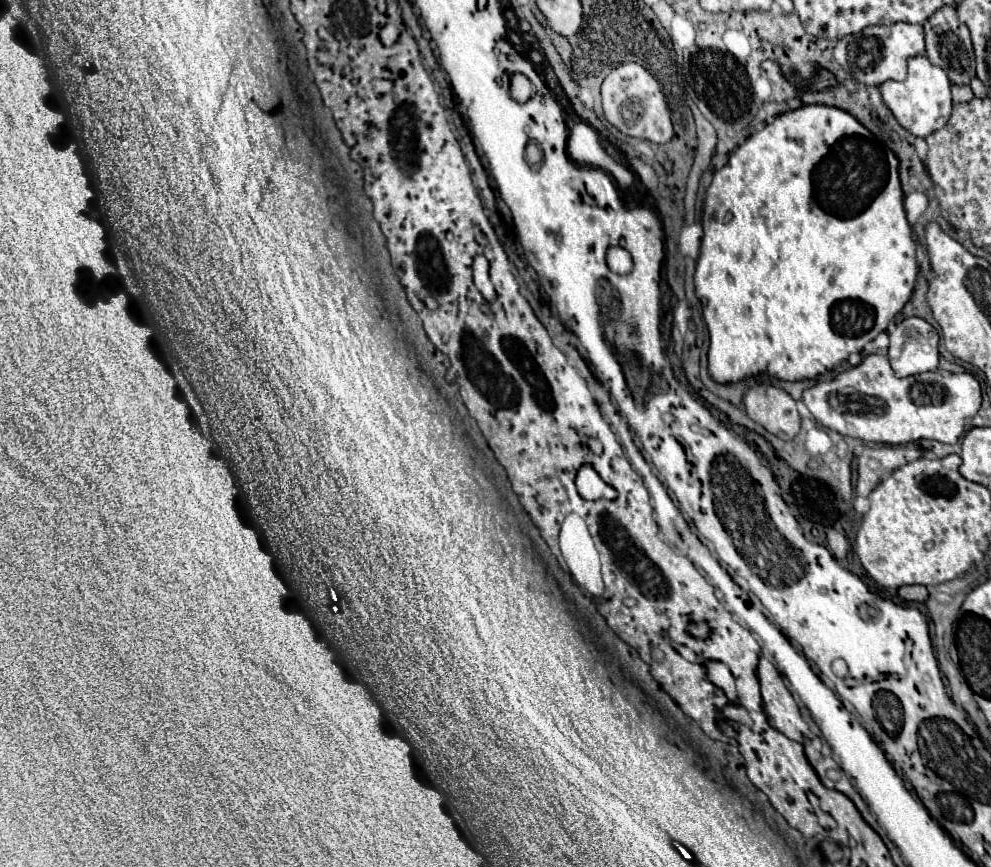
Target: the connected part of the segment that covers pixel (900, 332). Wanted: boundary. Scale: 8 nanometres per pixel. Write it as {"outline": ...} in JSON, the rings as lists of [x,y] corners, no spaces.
{"outline":[[[905,318],[889,336],[889,362],[899,378],[935,370],[939,364],[939,336],[921,318]]]}

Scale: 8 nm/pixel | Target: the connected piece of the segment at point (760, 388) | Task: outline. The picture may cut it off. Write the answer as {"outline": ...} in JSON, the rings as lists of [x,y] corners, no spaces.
{"outline":[[[755,384],[745,392],[743,406],[751,420],[783,440],[793,440],[799,432],[801,418],[795,400],[783,388]]]}

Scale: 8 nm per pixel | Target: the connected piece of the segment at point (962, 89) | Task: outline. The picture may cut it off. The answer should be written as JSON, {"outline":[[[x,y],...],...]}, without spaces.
{"outline":[[[953,84],[951,92],[953,92],[953,102],[969,102],[973,98],[973,92],[971,92],[969,86],[957,86],[957,84]]]}

